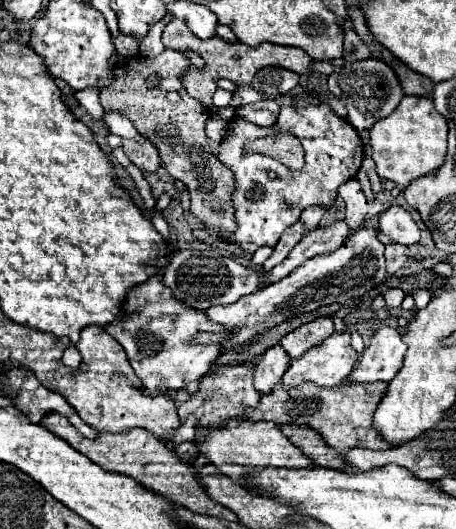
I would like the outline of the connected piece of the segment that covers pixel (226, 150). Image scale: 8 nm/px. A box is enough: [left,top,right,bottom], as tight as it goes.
[218,102,364,254]

